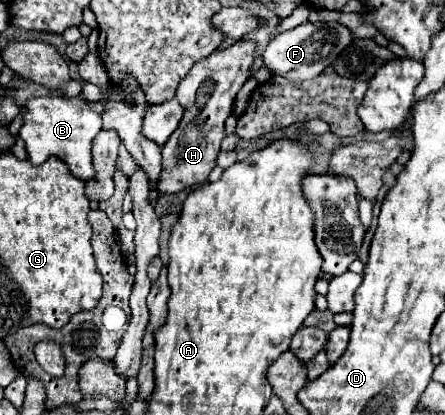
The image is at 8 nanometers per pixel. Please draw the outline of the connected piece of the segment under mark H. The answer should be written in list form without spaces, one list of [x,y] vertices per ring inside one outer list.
[[[241,38],[227,50],[215,50],[207,58],[199,60],[191,68],[191,74],[187,74],[187,78],[183,78],[183,82],[179,84],[177,100],[183,106],[185,114],[177,130],[161,148],[163,170],[157,184],[161,194],[173,194],[207,182],[207,176],[215,166],[215,158],[221,148],[221,140],[225,138],[225,120],[227,116],[231,116],[237,92],[251,76],[255,46],[257,44],[253,40]]]

